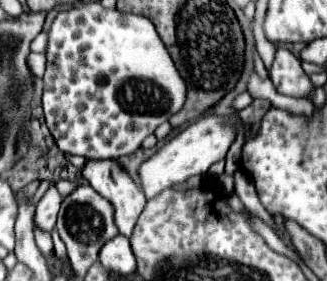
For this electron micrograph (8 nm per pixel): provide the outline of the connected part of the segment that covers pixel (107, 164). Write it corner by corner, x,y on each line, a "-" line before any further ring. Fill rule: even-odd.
87,161
83,177
89,185
115,207
115,225
121,235
131,237
133,227
145,209
145,195
139,185
115,161

